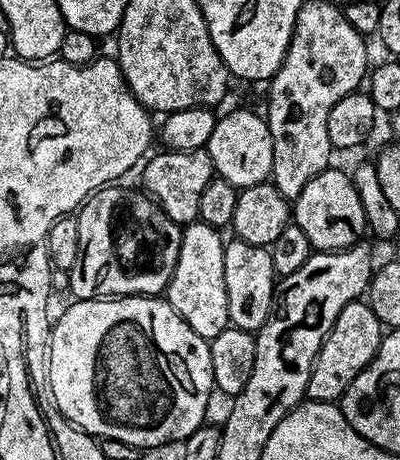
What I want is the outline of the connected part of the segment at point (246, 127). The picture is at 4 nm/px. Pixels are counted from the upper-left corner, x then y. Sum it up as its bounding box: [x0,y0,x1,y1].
[205,110,273,188]

